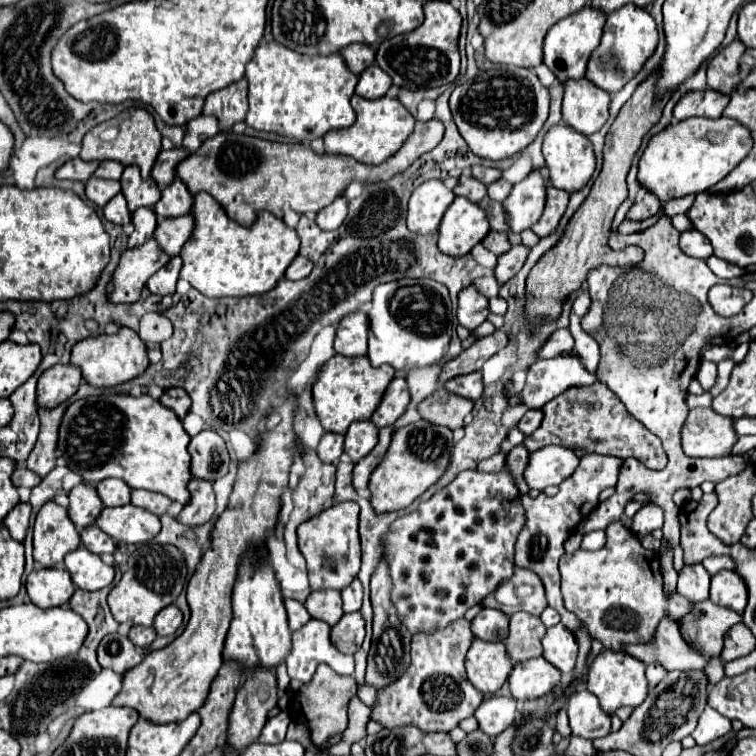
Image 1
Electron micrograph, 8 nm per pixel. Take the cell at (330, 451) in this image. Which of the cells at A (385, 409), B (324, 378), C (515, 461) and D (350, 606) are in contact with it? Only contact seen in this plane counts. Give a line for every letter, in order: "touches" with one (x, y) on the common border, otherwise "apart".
A: apart
B: touches (335, 432)
C: apart
D: apart

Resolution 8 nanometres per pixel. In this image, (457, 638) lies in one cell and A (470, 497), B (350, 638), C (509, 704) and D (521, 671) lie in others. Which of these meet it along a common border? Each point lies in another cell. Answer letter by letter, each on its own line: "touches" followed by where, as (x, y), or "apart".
A: touches (439, 627)
B: apart
C: touches (479, 705)
D: apart

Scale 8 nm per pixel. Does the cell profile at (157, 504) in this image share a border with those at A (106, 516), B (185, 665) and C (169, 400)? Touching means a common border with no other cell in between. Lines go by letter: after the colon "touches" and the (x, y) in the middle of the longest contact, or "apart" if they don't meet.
A: touches (144, 508)
B: apart
C: apart

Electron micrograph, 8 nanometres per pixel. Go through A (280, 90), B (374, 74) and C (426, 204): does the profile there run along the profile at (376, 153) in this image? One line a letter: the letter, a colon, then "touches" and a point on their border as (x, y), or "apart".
A: touches (346, 126)
B: touches (369, 98)
C: apart

